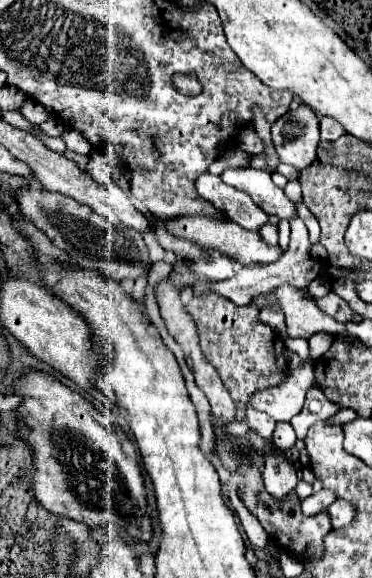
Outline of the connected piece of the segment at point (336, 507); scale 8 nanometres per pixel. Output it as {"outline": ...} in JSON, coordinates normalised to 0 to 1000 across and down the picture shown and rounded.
{"outline":[[[906,863],[906,867],[884,877],[884,891],[890,891],[895,915],[933,912],[933,908],[954,898],[954,874],[944,874],[944,867]]]}

